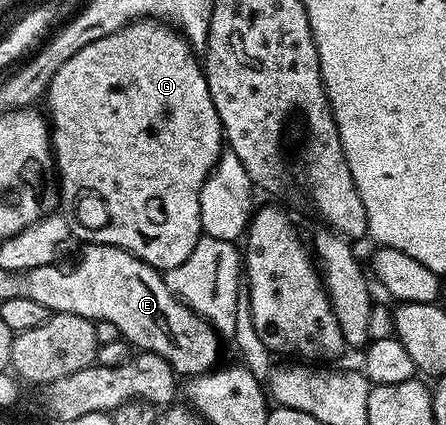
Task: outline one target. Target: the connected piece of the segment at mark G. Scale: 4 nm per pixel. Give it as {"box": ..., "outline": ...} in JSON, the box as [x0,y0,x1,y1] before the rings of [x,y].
{"box":[46,18,226,272],"outline":[[[142,18],[124,27],[123,30],[119,30],[116,34],[106,36],[102,40],[94,40],[94,44],[86,44],[86,48],[74,52],[74,56],[70,56],[70,60],[66,60],[66,64],[62,64],[62,68],[58,68],[58,72],[54,72],[54,76],[50,80],[50,84],[46,91],[46,103],[48,102],[46,114],[50,119],[50,137],[52,139],[52,148],[54,151],[54,170],[58,175],[58,202],[68,222],[72,225],[71,237],[76,240],[81,238],[81,243],[84,244],[97,242],[98,244],[110,244],[111,246],[117,246],[123,250],[128,250],[131,254],[138,256],[146,264],[150,264],[154,269],[161,272],[171,272],[174,268],[178,268],[178,264],[182,264],[182,260],[186,260],[186,256],[190,256],[190,252],[194,252],[194,244],[198,244],[198,240],[202,237],[202,231],[200,229],[200,194],[206,188],[208,173],[214,169],[216,161],[219,160],[226,146],[224,129],[220,127],[220,117],[214,108],[214,100],[210,100],[210,88],[206,84],[206,76],[204,75],[197,55],[195,58],[192,54],[195,53],[193,47],[189,46],[187,39],[182,37],[179,33],[176,33],[169,25],[166,25],[160,20]]]}

